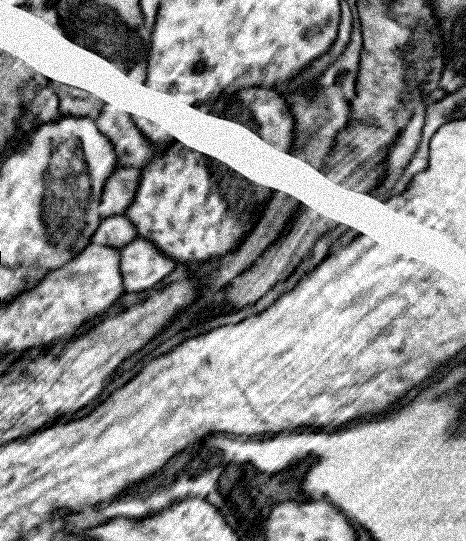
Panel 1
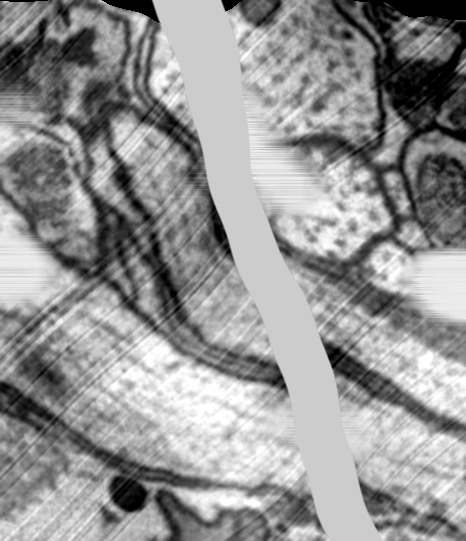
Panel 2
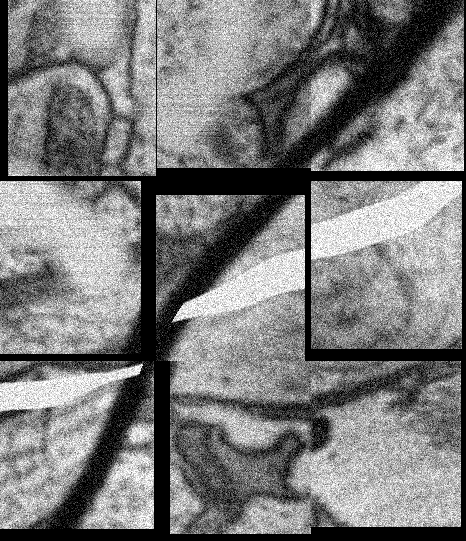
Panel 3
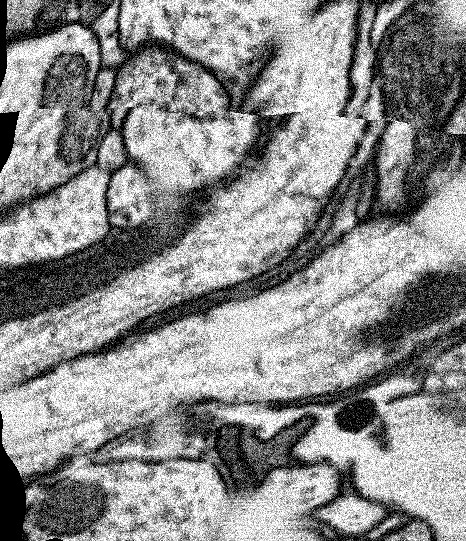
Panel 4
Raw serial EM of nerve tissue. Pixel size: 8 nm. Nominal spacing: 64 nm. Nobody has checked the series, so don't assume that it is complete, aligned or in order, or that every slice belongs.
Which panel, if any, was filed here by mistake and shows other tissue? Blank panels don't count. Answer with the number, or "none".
none

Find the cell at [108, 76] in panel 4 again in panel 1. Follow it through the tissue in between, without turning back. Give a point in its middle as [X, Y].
[117, 198]

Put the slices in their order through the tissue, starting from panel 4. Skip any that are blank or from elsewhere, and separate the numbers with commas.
4, 2, 3, 1

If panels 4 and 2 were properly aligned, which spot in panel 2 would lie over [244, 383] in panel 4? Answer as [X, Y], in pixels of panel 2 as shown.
[240, 467]

